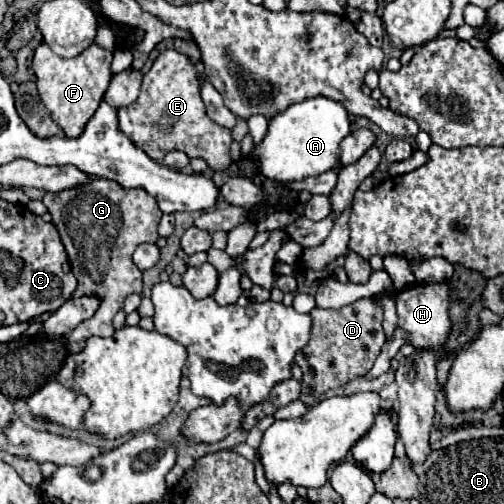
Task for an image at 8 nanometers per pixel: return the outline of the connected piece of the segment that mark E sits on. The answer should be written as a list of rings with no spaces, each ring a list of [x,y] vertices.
[[[175,50],[161,52],[151,70],[143,76],[139,98],[127,108],[119,108],[119,128],[155,162],[161,162],[171,150],[181,150],[189,158],[203,158],[209,168],[221,172],[231,164],[229,146],[233,138],[229,130],[221,128],[207,116],[197,80],[201,74],[201,62],[193,66],[187,56]]]

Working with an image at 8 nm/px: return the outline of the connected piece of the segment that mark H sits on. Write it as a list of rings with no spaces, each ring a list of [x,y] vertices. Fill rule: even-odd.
[[[415,284],[407,290],[401,290],[393,296],[399,316],[399,326],[405,330],[409,344],[423,348],[423,346],[443,346],[445,338],[451,332],[449,320],[449,284]]]

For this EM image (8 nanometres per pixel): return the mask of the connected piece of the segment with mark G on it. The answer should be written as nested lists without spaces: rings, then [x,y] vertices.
[[[95,178],[81,188],[49,192],[45,194],[43,204],[53,216],[53,224],[61,234],[73,274],[79,280],[73,298],[95,296],[101,300],[95,316],[81,322],[67,336],[69,352],[81,352],[87,338],[113,336],[115,328],[111,320],[123,308],[123,300],[133,292],[141,294],[141,270],[133,264],[131,256],[139,244],[157,242],[157,224],[163,212],[157,208],[153,196],[149,196],[143,188],[123,188],[115,180],[105,178]]]

